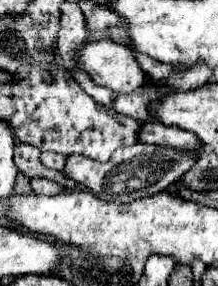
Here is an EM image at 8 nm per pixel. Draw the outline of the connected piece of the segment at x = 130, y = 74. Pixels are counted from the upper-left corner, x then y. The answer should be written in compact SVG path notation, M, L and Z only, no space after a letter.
M112 40L86 42L76 56L80 68L88 72L96 84L114 92L134 92L146 82L130 48L112 44Z

